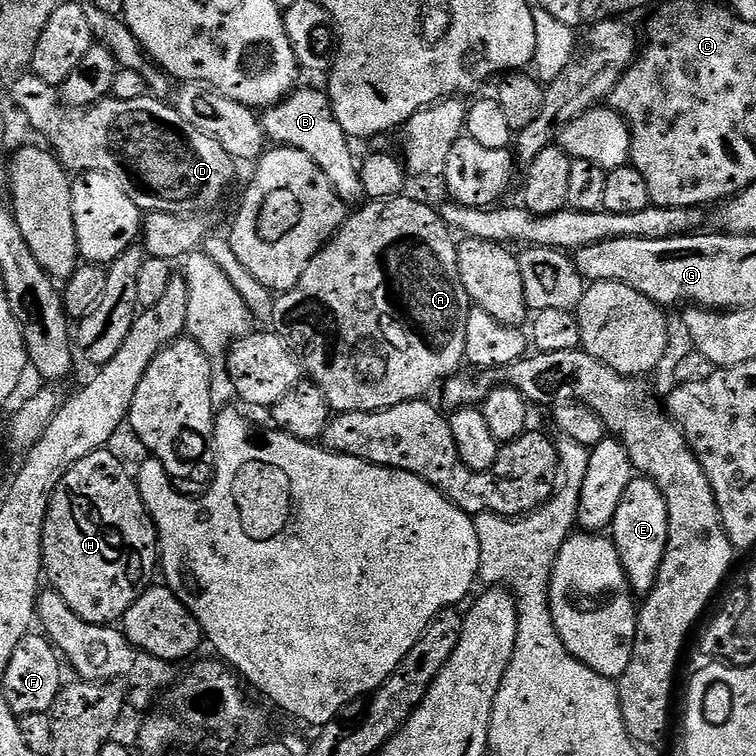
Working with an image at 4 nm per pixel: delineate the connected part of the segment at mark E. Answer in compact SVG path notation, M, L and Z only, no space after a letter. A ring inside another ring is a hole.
M634 478L630 486L626 486L626 494L622 494L618 514L614 514L612 519L610 539L622 558L622 566L626 570L628 585L632 587L633 593L640 598L648 596L658 582L658 570L662 566L668 541L666 498L662 498L662 490L658 490L655 482Z

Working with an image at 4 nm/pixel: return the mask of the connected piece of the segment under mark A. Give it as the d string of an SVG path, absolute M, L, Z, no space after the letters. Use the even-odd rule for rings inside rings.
M405 194L390 200L371 201L359 207L356 210L358 212L353 215L351 213L345 219L335 238L325 244L323 250L309 262L302 278L298 278L298 286L275 297L270 321L271 331L283 338L296 353L307 379L313 380L322 390L322 394L326 394L326 402L330 402L333 413L377 412L427 397L431 388L439 389L445 380L449 380L463 369L460 367L465 367L466 318L474 305L466 294L466 286L462 286L462 278L458 274L458 244L439 211L410 196Z

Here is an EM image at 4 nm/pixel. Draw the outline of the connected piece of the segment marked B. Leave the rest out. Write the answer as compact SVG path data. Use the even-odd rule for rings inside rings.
M302 88L293 91L292 95L263 113L264 135L273 145L297 148L302 155L308 156L318 166L318 170L326 174L330 186L340 195L345 205L359 205L365 199L365 194L358 156L352 153L348 145L351 144L350 137L342 130L342 126L338 126L327 95L323 91Z

